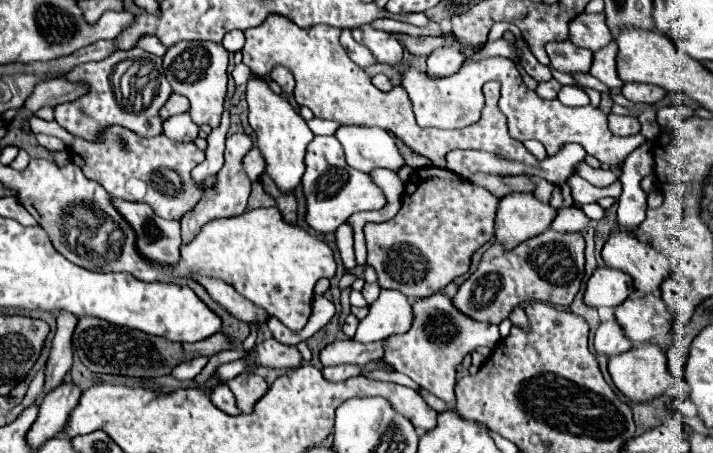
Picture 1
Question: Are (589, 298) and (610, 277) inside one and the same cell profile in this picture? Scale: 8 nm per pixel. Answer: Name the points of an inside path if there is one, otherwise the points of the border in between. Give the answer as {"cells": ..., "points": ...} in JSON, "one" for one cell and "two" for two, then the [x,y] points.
{"cells":"one","points":[[601,289]]}

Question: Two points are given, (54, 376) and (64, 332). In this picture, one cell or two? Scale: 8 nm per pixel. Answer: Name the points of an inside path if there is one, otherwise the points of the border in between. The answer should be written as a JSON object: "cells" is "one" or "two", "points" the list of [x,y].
{"cells":"one","points":[[56,374]]}

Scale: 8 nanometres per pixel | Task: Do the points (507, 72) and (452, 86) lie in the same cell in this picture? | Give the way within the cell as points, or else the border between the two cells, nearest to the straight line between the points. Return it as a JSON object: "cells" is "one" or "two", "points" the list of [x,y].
{"cells":"one","points":[[480,70]]}

